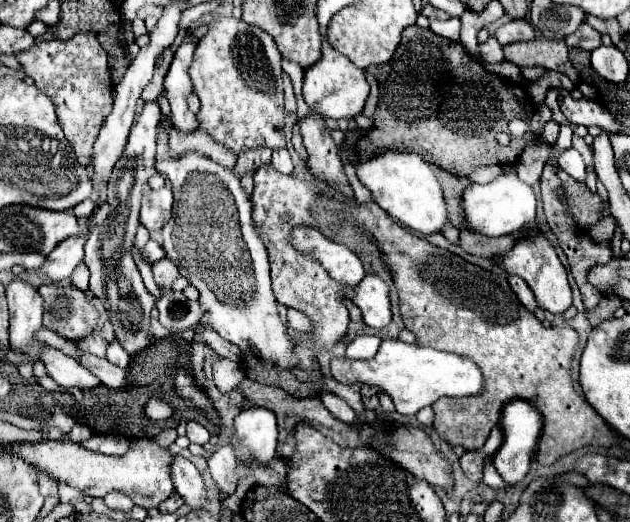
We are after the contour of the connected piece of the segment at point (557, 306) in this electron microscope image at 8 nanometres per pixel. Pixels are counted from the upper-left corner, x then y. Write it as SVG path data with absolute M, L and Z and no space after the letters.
M539 232L535 236L519 238L515 242L515 246L509 252L505 252L503 258L495 258L493 262L499 264L505 272L521 276L529 284L529 288L535 292L539 308L549 310L553 314L561 314L573 304L571 288L569 288L569 280L567 280L567 270L563 268L559 256L555 252L555 246L549 242L547 234Z

